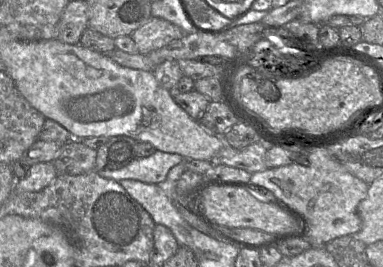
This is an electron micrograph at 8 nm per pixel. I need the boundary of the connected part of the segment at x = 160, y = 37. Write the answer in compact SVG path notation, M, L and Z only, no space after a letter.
M151 17L130 36L136 43L140 54L162 48L185 35L182 28L163 18Z

